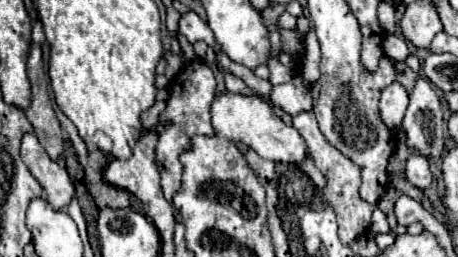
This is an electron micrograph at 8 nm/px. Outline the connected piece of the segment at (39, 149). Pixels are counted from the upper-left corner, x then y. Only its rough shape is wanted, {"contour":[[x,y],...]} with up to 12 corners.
{"contour":[[36,135],[22,137],[20,157],[54,209],[74,197],[68,171]]}

